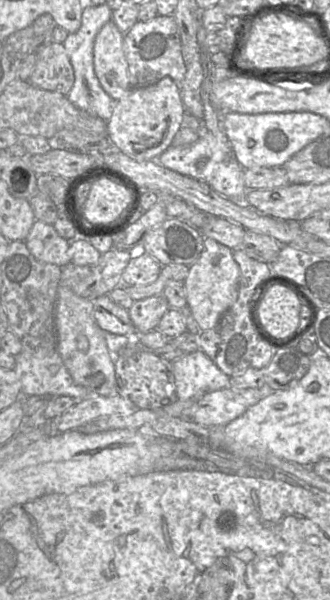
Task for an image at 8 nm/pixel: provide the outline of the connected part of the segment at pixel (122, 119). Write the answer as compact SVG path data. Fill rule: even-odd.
M165 77L157 83L132 89L114 104L107 120L107 138L112 146L134 159L157 160L171 147L185 113L181 83Z

